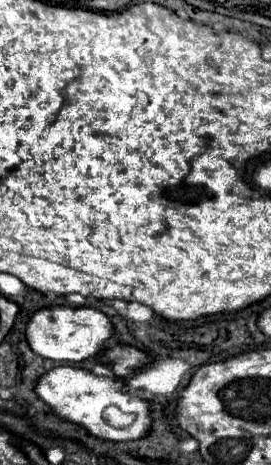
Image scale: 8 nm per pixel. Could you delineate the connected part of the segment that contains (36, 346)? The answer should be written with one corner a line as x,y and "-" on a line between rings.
54,307
36,311
26,325
26,339
34,353
52,361
80,363
100,355
114,337
114,325
108,315
90,307

